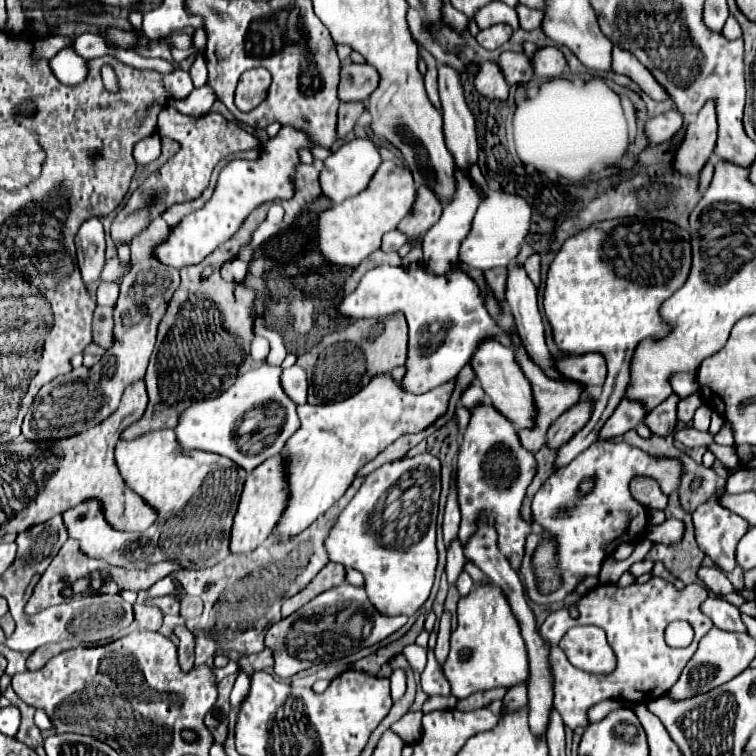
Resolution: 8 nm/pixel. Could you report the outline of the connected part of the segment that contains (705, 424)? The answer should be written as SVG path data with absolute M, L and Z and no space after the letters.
M697 408L695 418L693 418L693 426L697 430L709 430L709 422L711 422L711 408Z

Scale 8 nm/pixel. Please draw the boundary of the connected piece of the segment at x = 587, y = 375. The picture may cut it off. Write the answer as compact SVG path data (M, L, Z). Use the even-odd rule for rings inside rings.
M571 354L555 358L553 364L565 378L583 382L587 386L603 386L607 378L605 358L601 354Z

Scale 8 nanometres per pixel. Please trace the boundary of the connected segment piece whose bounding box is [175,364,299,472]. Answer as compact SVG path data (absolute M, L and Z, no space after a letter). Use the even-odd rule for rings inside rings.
M261 366L255 370L245 372L243 376L237 376L235 384L225 390L221 396L213 398L213 400L199 400L193 402L183 416L179 418L179 424L175 428L177 440L185 450L205 450L205 452L217 452L221 456L231 458L233 462L237 462L243 470L251 472L253 468L257 468L261 462L265 462L267 458L271 458L273 454L277 454L279 450L283 450L283 444L287 444L287 440L299 430L299 418L295 412L295 402L285 394L283 386L281 386L281 366ZM269 402L277 402L283 410L285 410L285 422L281 428L281 448L279 446L263 446L257 452L253 452L255 448L249 446L237 446L237 422L241 422L243 414L255 406L261 404L269 404Z

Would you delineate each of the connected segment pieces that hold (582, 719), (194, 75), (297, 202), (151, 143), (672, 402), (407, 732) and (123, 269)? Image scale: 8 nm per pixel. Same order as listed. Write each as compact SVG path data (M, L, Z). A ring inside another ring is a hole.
M651 578L647 584L633 584L633 586L627 586L627 588L621 588L621 586L615 586L615 584L599 584L597 588L593 588L585 596L581 596L579 602L575 604L579 614L581 614L577 620L573 620L569 616L569 606L553 610L547 616L547 620L541 624L539 630L541 630L541 636L551 644L551 668L553 668L553 676L555 676L555 706L557 706L557 712L563 716L565 726L569 726L571 730L575 730L577 726L587 728L589 726L587 708L591 708L591 706L595 706L603 700L619 700L621 698L621 700L627 702L627 698L623 698L623 696L627 696L627 690L641 692L645 700L657 700L663 694L667 694L667 690L679 680L685 664L695 654L699 640L713 628L713 622L699 610L703 600L707 600L707 596L709 596L709 590L703 584L687 584L683 590L677 590L671 582L667 582L663 578ZM673 620L687 620L693 626L695 640L689 648L671 648L671 646L665 644L663 632L665 632L667 624L673 622ZM577 624L581 624L581 626L593 624L593 626L599 626L599 628L605 630L607 640L609 640L609 644L611 644L611 648L617 656L617 668L615 668L613 674L587 674L583 670L577 670L567 660L567 656L563 654L563 650L557 644L567 634L567 630L571 626L577 626Z
M197 56L197 60L195 60L195 64L191 66L189 74L191 74L191 80L193 80L193 86L195 86L195 88L205 86L205 82L207 82L207 64L205 64L203 56Z
M315 162L311 166L301 164L295 176L295 196L291 200L281 200L279 204L285 208L285 224L291 224L297 214L321 196L319 188L319 172L323 170L323 162Z
M151 134L149 138L143 138L135 144L133 156L137 164L149 164L161 156L161 138L159 134Z
M669 396L665 402L661 402L657 408L653 408L647 416L645 416L645 424L647 428L665 438L667 434L671 434L675 430L675 424L677 424L677 402L679 402L679 396Z
M407 712L399 722L391 726L391 730L397 732L405 744L415 744L421 736L421 718L423 712Z
M119 256L115 258L109 258L103 266L103 272L101 272L101 282L117 282L121 280L123 276L127 276L127 272L131 270L131 262L129 264L121 264Z

